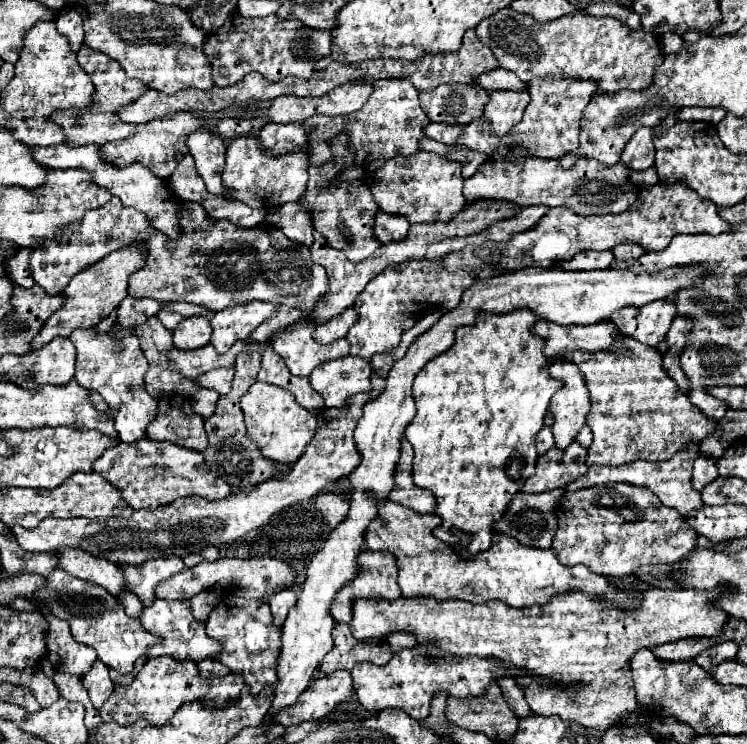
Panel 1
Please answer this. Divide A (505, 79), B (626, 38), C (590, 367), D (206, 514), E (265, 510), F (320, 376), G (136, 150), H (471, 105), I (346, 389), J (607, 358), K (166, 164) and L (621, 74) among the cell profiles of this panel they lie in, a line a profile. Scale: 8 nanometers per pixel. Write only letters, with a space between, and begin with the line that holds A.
A
B L
C J
D E
F I
G K
H

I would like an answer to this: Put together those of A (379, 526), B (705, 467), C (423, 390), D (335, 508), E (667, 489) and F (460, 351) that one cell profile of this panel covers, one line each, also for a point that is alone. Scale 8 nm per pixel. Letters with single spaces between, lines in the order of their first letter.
A
B
C F
D
E

